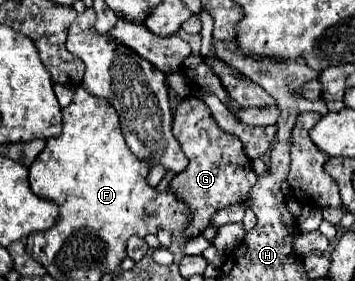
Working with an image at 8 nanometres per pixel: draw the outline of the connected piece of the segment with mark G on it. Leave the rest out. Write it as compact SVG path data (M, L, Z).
M183 98L183 100L177 104L175 116L173 116L173 136L179 140L185 156L189 158L189 166L187 166L181 174L173 176L173 180L169 182L167 190L169 190L175 198L179 198L181 202L185 202L185 204L189 206L191 222L189 222L189 226L185 228L183 238L195 238L195 236L199 236L199 234L209 226L211 216L213 216L217 210L227 208L227 206L231 206L231 204L241 204L241 202L247 200L249 190L251 190L253 184L257 182L257 174L251 170L251 160L245 156L241 140L239 140L237 136L233 136L233 134L223 132L223 130L217 126L217 122L213 120L209 108L207 108L201 100L197 100L197 98L191 98L191 100L189 100L189 98Z

